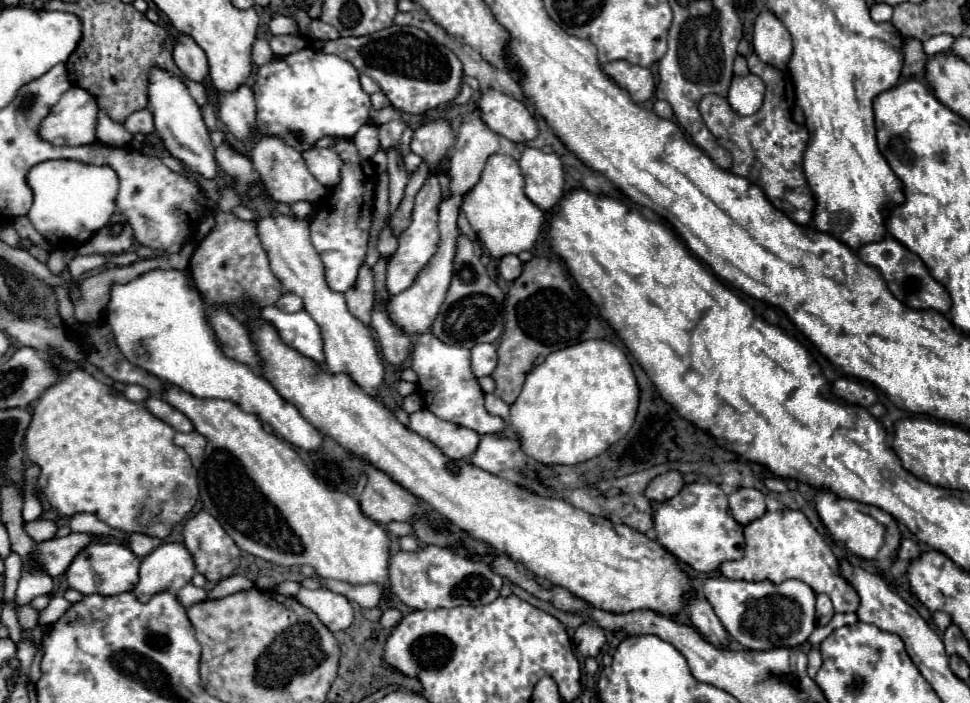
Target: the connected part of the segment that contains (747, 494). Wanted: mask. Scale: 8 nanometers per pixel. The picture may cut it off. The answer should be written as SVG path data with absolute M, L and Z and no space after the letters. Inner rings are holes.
M738 488L728 496L728 500L732 516L742 526L766 514L766 494L756 488Z

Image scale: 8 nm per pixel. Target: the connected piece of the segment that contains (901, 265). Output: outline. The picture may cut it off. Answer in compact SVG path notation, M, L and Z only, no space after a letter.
M886 236L886 238L880 240L880 242L866 244L866 246L862 246L862 248L858 250L858 256L860 256L866 264L874 266L874 268L882 274L882 278L886 280L890 292L892 292L902 304L906 304L906 306L910 306L910 308L914 308L914 310L930 310L930 308L932 308L932 310L942 312L942 314L948 314L948 312L950 312L952 300L948 298L948 290L944 290L944 286L938 284L938 282L930 276L930 272L926 270L924 262L922 262L920 258L918 258L916 254L912 254L904 244L896 242L896 238Z

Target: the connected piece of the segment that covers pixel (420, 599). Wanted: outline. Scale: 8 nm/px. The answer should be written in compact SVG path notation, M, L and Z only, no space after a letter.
M424 546L416 552L396 552L390 560L390 582L388 588L406 606L414 610L436 610L436 608L456 608L462 604L490 604L498 598L502 588L502 578L490 570L486 562L474 562L470 558L460 558L456 552L440 546Z

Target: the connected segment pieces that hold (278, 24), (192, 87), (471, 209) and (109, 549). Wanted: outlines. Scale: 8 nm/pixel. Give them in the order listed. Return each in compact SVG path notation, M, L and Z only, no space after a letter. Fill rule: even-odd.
M274 16L268 22L268 28L270 28L272 34L296 34L296 36L300 36L298 26L294 24L294 20L288 20L286 16Z
M182 78L182 80L184 80L184 84L188 86L192 98L196 100L196 104L198 104L200 108L204 108L204 106L208 104L208 98L206 98L206 90L204 90L204 86L198 84L198 82L190 82L190 80L186 80L186 78Z
M492 154L488 158L480 182L464 196L462 212L494 260L500 260L506 254L520 254L522 250L530 250L546 222L544 212L524 194L524 176L520 174L518 162L506 154Z
M92 542L86 548L82 548L72 564L66 570L66 580L68 586L82 592L82 594L122 594L130 592L136 582L138 582L138 568L140 568L140 558L126 548L124 544L118 542Z

